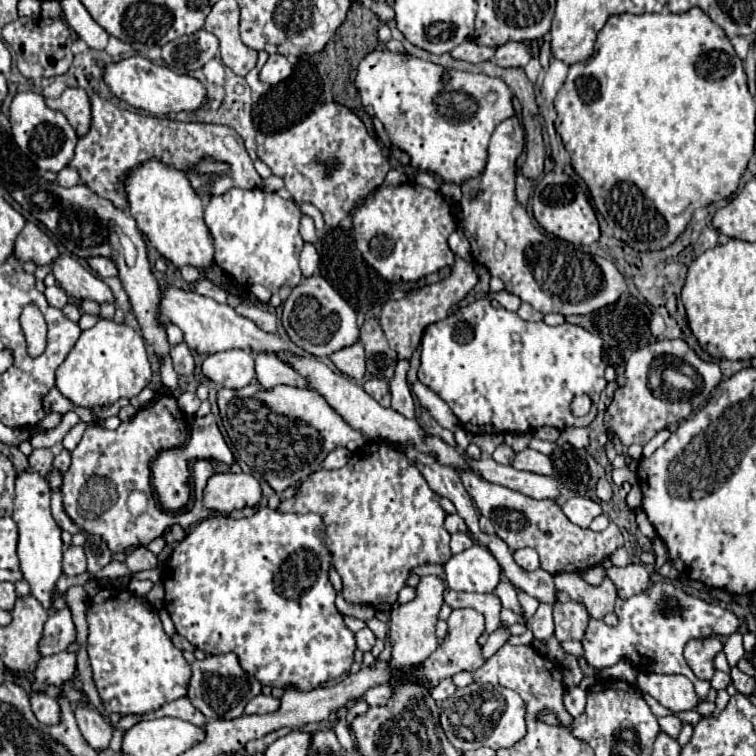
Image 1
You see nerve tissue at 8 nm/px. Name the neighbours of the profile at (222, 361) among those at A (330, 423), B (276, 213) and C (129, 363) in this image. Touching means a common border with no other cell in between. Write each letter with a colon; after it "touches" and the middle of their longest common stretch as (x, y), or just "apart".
A: touches (236, 389)
B: apart
C: apart

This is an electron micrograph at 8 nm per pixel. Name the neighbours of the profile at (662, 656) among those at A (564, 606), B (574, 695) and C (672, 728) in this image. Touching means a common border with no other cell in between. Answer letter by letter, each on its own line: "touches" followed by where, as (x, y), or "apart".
A: touches (585, 629)
B: apart
C: apart

